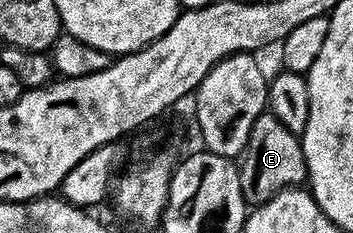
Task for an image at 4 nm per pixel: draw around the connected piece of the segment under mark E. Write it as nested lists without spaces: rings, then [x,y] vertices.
[[[268,110],[255,118],[255,126],[251,126],[251,138],[247,138],[247,146],[239,160],[239,182],[246,205],[266,204],[283,189],[304,185],[308,174],[298,133],[287,130],[287,126],[283,126],[283,122],[279,122],[279,118],[275,118]]]

